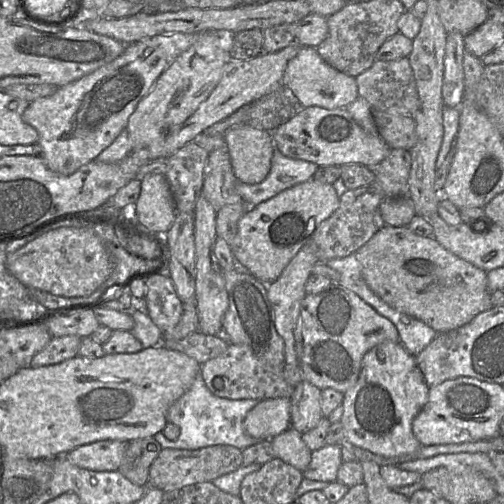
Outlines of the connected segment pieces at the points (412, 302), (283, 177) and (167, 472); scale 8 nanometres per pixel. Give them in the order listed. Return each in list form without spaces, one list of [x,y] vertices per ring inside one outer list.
[[[385,225],[355,255],[361,265],[364,281],[380,299],[395,310],[422,321],[437,333],[464,326],[493,307],[487,272],[450,253],[434,237],[419,236],[407,226]]]
[[[274,145],[267,177],[257,184],[237,181],[236,191],[249,207],[255,207],[296,184],[312,179],[317,168],[313,162],[284,156]]]
[[[217,444],[195,450],[164,448],[150,467],[148,487],[163,491],[213,481],[215,478],[231,473],[242,466],[242,451],[232,445]]]

